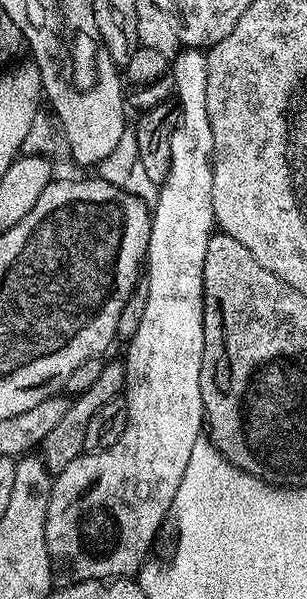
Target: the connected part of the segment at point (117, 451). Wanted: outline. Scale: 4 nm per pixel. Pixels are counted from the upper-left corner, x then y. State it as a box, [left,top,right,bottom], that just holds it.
[46,47,214,583]

